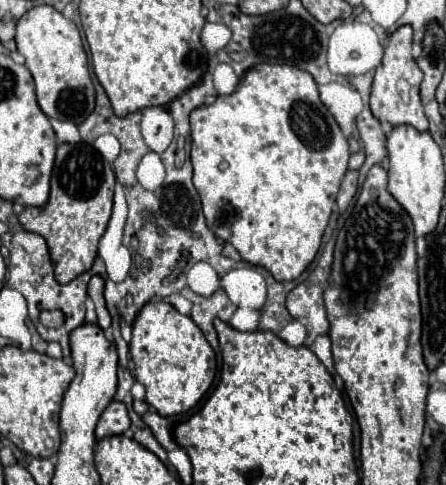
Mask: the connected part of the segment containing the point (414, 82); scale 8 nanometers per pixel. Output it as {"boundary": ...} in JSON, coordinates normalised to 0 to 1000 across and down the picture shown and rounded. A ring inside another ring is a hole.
{"boundary":[[[906,52],[870,76],[861,122],[839,155],[839,175],[834,175],[834,196],[830,196],[830,229],[852,254],[865,249],[879,262],[924,258],[933,270],[960,270],[960,245],[951,241],[951,225],[946,225],[942,196],[937,196],[946,146],[937,142],[919,105],[924,105],[924,60],[915,52]]]}

